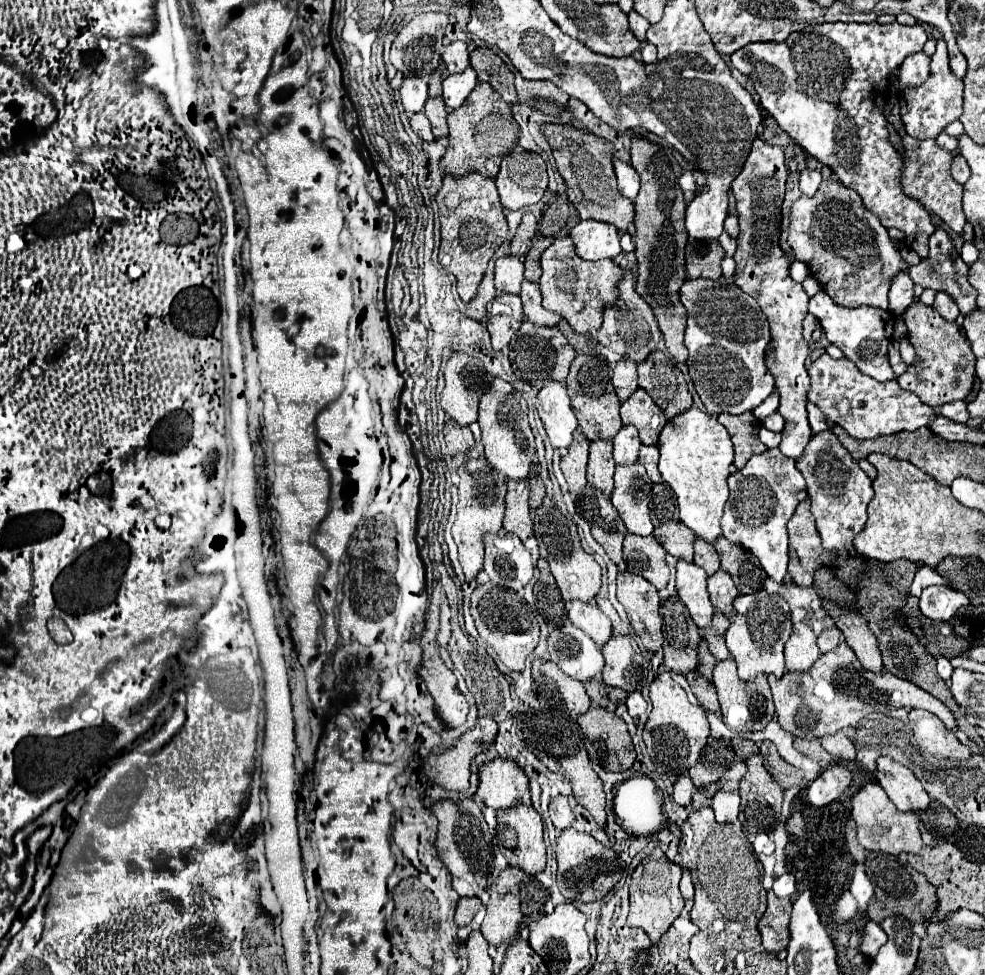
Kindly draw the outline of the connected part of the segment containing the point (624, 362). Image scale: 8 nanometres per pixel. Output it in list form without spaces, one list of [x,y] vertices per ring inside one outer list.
[[[621,359],[613,369],[613,387],[619,401],[627,401],[637,391],[637,365],[631,359]]]

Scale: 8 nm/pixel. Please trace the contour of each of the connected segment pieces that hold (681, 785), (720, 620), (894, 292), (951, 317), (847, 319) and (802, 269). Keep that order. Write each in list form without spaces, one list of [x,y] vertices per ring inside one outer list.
[[[679,777],[679,781],[673,785],[673,801],[681,807],[691,805],[691,797],[697,793],[697,787],[693,785],[691,777]]]
[[[715,613],[713,623],[701,631],[701,637],[709,643],[709,651],[717,661],[725,661],[729,657],[725,647],[725,629],[729,629],[729,619],[723,613]]]
[[[899,271],[891,279],[891,289],[889,289],[889,311],[893,315],[903,313],[911,303],[913,303],[913,281],[907,271]]]
[[[937,293],[933,309],[937,309],[939,315],[943,319],[947,319],[947,321],[955,321],[959,317],[959,309],[957,309],[957,305],[953,303],[953,299],[947,293]]]
[[[819,291],[809,301],[809,313],[817,317],[829,343],[837,345],[845,353],[845,357],[849,357],[855,363],[855,367],[861,373],[865,373],[877,381],[889,381],[895,377],[891,371],[889,359],[887,359],[887,347],[891,343],[893,323],[895,323],[895,317],[889,311],[881,311],[875,307],[847,309],[847,307],[837,305],[825,291]]]
[[[793,261],[793,265],[790,265],[789,275],[790,277],[793,277],[793,281],[797,281],[797,283],[803,283],[803,279],[809,275],[807,263],[801,263],[801,261]]]

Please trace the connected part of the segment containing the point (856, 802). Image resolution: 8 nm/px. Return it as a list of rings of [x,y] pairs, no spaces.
[[[867,783],[859,789],[859,793],[851,799],[853,809],[851,815],[857,823],[857,839],[869,851],[881,851],[889,855],[901,853],[919,853],[921,851],[921,833],[919,833],[919,817],[915,813],[901,813],[889,801],[887,793],[877,783]]]

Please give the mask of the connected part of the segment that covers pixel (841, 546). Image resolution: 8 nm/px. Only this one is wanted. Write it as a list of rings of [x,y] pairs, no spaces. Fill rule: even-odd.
[[[821,431],[811,437],[805,455],[797,461],[797,469],[807,481],[807,493],[811,499],[811,513],[817,521],[817,531],[823,539],[823,547],[833,553],[831,571],[847,587],[855,589],[863,579],[873,573],[885,573],[879,561],[861,557],[853,545],[853,539],[861,533],[867,521],[867,505],[873,499],[873,483],[869,475],[857,465],[851,453],[839,443],[831,431]]]

